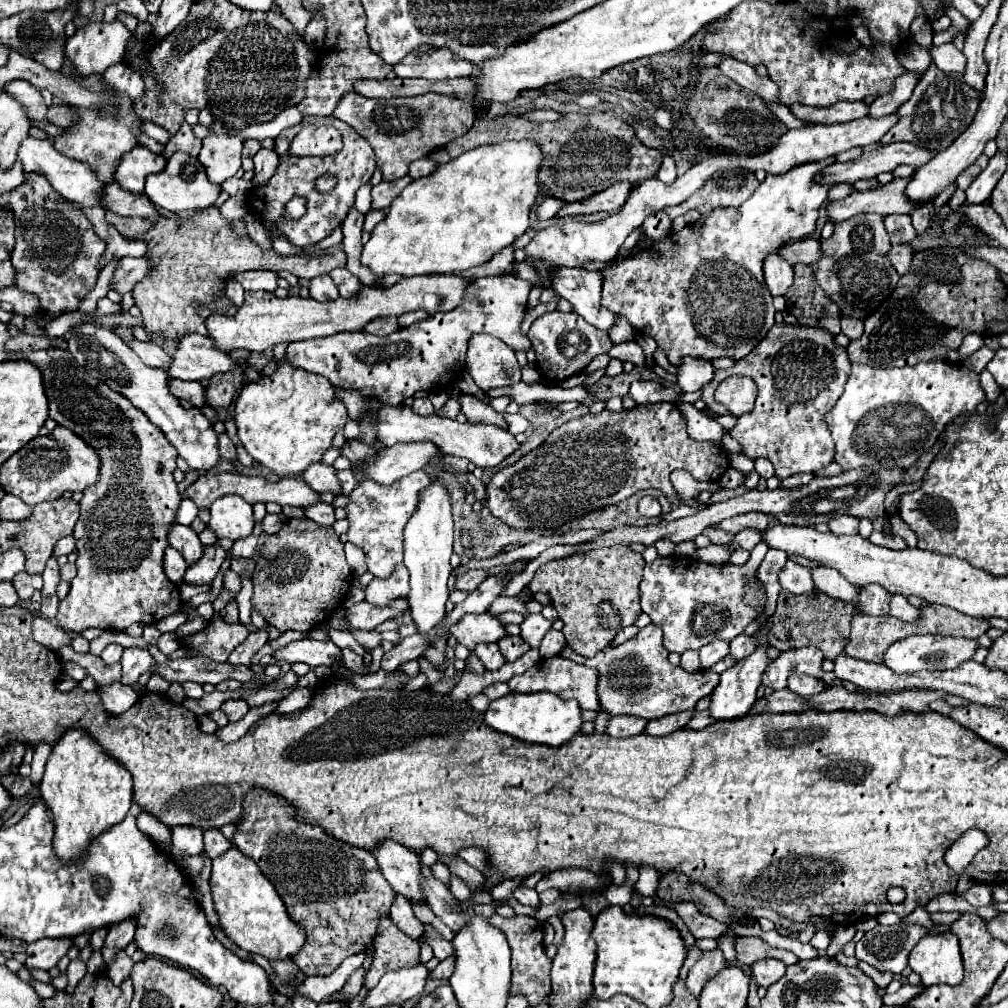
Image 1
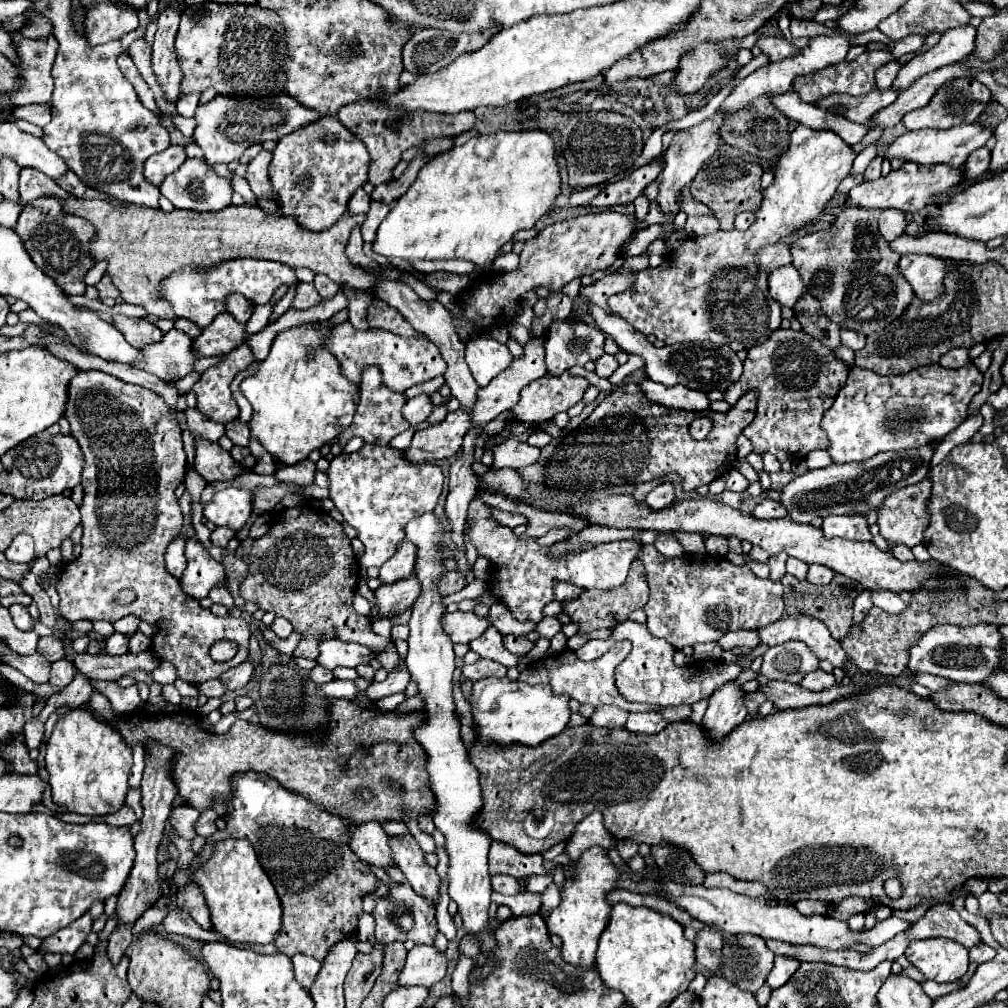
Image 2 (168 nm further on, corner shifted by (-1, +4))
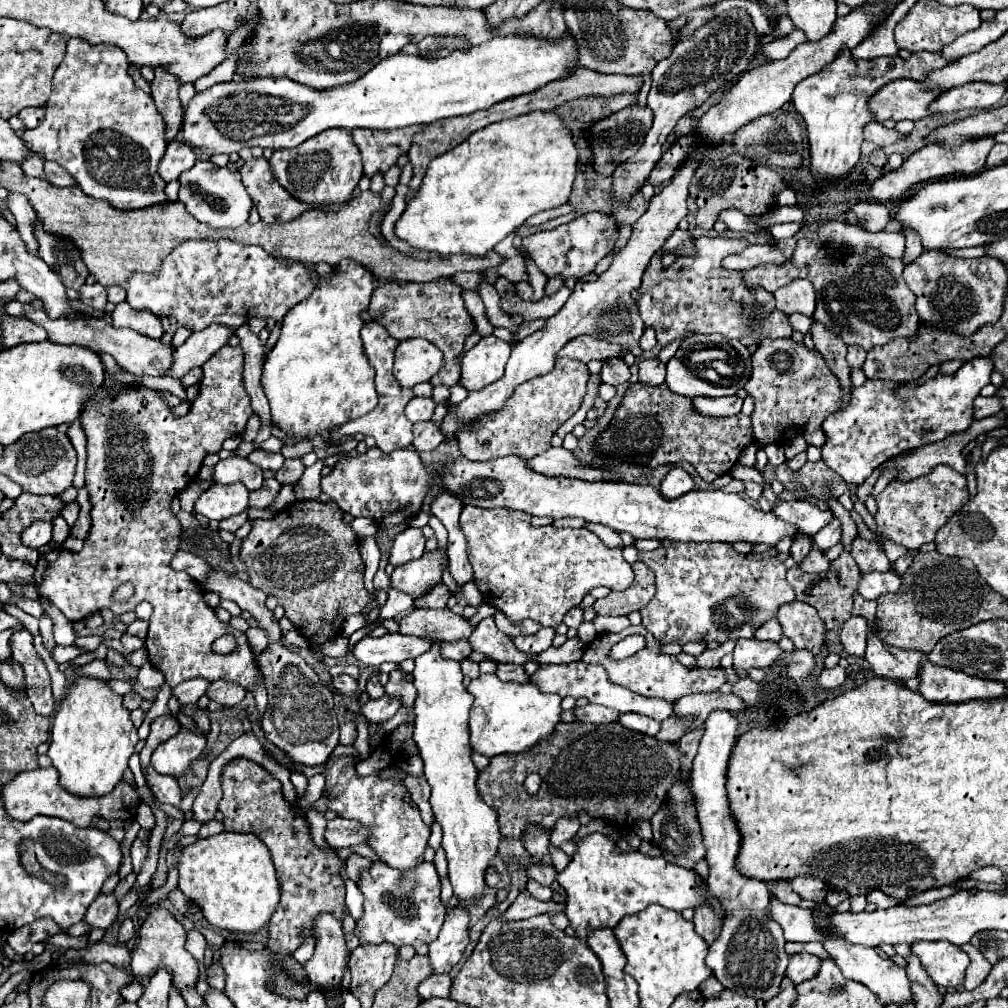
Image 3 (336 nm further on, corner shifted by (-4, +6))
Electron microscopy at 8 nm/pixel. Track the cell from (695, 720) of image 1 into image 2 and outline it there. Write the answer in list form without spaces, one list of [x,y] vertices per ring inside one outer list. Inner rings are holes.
[[[620,642],[616,648],[612,648],[610,652],[606,652],[602,658],[598,660],[590,660],[590,662],[582,662],[580,658],[576,658],[576,654],[572,650],[564,650],[560,654],[554,654],[554,656],[548,656],[548,658],[542,658],[534,664],[530,664],[526,670],[520,672],[518,680],[520,682],[528,682],[528,684],[550,684],[552,690],[556,694],[568,694],[570,698],[578,700],[580,704],[592,704],[592,706],[604,706],[604,704],[616,704],[628,712],[646,712],[646,710],[660,710],[664,720],[666,722],[680,722],[680,720],[688,720],[690,714],[692,714],[692,708],[690,706],[676,706],[676,708],[660,708],[660,706],[646,706],[646,704],[630,704],[626,702],[616,686],[614,686],[614,668],[624,660],[624,656],[630,652],[630,642]]]

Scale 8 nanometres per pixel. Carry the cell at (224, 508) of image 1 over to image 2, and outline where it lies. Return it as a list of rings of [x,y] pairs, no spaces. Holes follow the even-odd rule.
[[[228,488],[212,496],[212,500],[204,506],[204,516],[214,526],[226,526],[234,532],[242,530],[252,512],[252,492]]]

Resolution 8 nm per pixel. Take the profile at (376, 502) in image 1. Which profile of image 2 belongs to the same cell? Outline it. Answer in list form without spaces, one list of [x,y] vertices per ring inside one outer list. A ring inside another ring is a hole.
[[[364,444],[358,452],[336,456],[330,462],[328,478],[330,498],[366,548],[360,558],[364,568],[382,566],[394,556],[396,546],[404,540],[404,526],[412,518],[434,510],[444,480],[440,466],[430,462],[412,464],[402,458],[400,450],[372,444]]]

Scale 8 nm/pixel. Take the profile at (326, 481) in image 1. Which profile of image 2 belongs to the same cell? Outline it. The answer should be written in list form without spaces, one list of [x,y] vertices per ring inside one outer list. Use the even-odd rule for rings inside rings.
[[[304,460],[292,466],[278,466],[274,472],[274,478],[292,482],[296,486],[310,486],[314,484],[314,474],[316,474],[316,464],[312,460]]]

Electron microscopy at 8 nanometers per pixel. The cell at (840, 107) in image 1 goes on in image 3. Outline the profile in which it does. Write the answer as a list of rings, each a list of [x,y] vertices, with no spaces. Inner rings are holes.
[[[895,80],[871,96],[869,108],[877,122],[887,118],[915,122],[931,116],[927,112],[927,104],[931,104],[939,94],[943,94],[943,88],[927,88],[915,80]]]

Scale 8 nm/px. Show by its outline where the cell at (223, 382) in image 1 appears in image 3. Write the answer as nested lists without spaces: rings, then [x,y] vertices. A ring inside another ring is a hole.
[[[223,346],[219,352],[215,352],[215,354],[203,364],[203,380],[201,380],[201,384],[199,384],[199,396],[195,398],[195,402],[191,404],[191,410],[189,410],[183,418],[177,418],[177,416],[171,414],[171,408],[169,408],[169,406],[165,404],[165,400],[161,398],[161,392],[155,392],[155,390],[149,390],[149,388],[129,388],[129,390],[125,390],[125,392],[121,392],[121,394],[117,394],[117,396],[109,396],[109,394],[105,392],[105,388],[99,388],[99,390],[93,394],[93,398],[87,402],[87,406],[85,406],[85,410],[83,410],[83,414],[81,414],[81,424],[83,424],[83,430],[85,430],[85,434],[87,434],[87,470],[85,470],[85,486],[87,486],[87,490],[89,490],[89,498],[91,498],[91,504],[93,504],[93,508],[91,508],[91,522],[93,522],[93,524],[91,524],[89,536],[85,538],[85,546],[83,546],[81,552],[69,552],[69,550],[63,550],[63,548],[55,548],[55,550],[51,550],[51,552],[47,552],[47,554],[41,554],[39,560],[37,560],[37,564],[35,564],[35,574],[33,574],[33,578],[35,578],[35,588],[37,588],[39,598],[45,598],[47,602],[51,602],[51,604],[53,604],[55,608],[59,608],[59,610],[63,612],[63,616],[65,616],[67,620],[71,620],[71,622],[83,620],[83,618],[87,618],[87,616],[91,616],[91,614],[103,610],[103,608],[109,608],[109,610],[113,610],[115,616],[121,616],[123,612],[133,610],[139,602],[143,602],[143,600],[149,602],[149,604],[153,606],[153,614],[151,614],[149,634],[147,634],[147,638],[145,638],[145,648],[147,648],[147,652],[149,652],[151,664],[153,664],[157,670],[163,672],[165,682],[167,682],[169,686],[177,686],[177,684],[181,684],[181,682],[185,682],[185,680],[191,680],[191,678],[205,678],[205,680],[209,680],[209,682],[215,682],[215,680],[237,682],[237,684],[241,684],[241,686],[249,692],[249,690],[255,688],[255,684],[257,684],[259,678],[261,678],[261,672],[259,672],[259,666],[257,666],[257,662],[255,662],[255,654],[253,654],[253,650],[251,650],[251,646],[249,646],[249,642],[247,642],[247,636],[245,636],[243,632],[235,630],[233,626],[223,624],[223,622],[217,618],[215,610],[211,610],[211,608],[203,602],[203,590],[201,590],[201,586],[199,586],[195,580],[191,580],[191,576],[187,576],[187,574],[183,574],[183,572],[175,572],[175,570],[171,570],[171,566],[169,566],[171,558],[173,558],[175,552],[179,550],[179,536],[181,536],[181,524],[179,524],[177,516],[171,512],[171,500],[173,500],[187,484],[191,484],[191,482],[197,478],[197,472],[199,472],[199,468],[201,468],[201,464],[203,464],[203,458],[205,458],[207,454],[217,454],[217,452],[221,450],[221,444],[223,444],[227,438],[231,438],[231,436],[241,436],[241,434],[245,432],[245,424],[247,424],[249,416],[251,416],[251,402],[249,402],[249,394],[245,392],[245,386],[243,386],[243,350],[241,350],[241,346],[235,346],[235,348],[233,348],[233,346]],[[125,582],[133,584],[135,592],[133,592],[133,596],[131,596],[129,600],[125,600],[125,602],[115,602],[115,600],[113,600],[113,592],[115,592],[121,584],[125,584]],[[225,634],[231,634],[231,636],[235,638],[235,642],[237,642],[237,648],[235,648],[229,656],[215,654],[213,648],[211,648],[213,642],[215,642],[217,638],[225,636]]]

